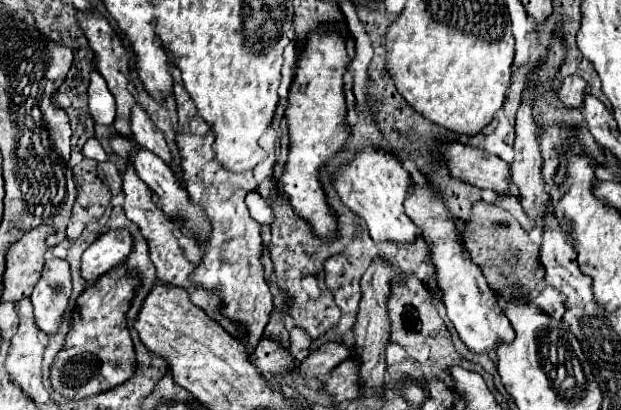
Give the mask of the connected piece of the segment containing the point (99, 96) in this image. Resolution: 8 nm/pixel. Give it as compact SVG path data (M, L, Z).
M95 68L91 72L91 86L89 86L89 112L95 124L111 126L115 120L115 98Z

